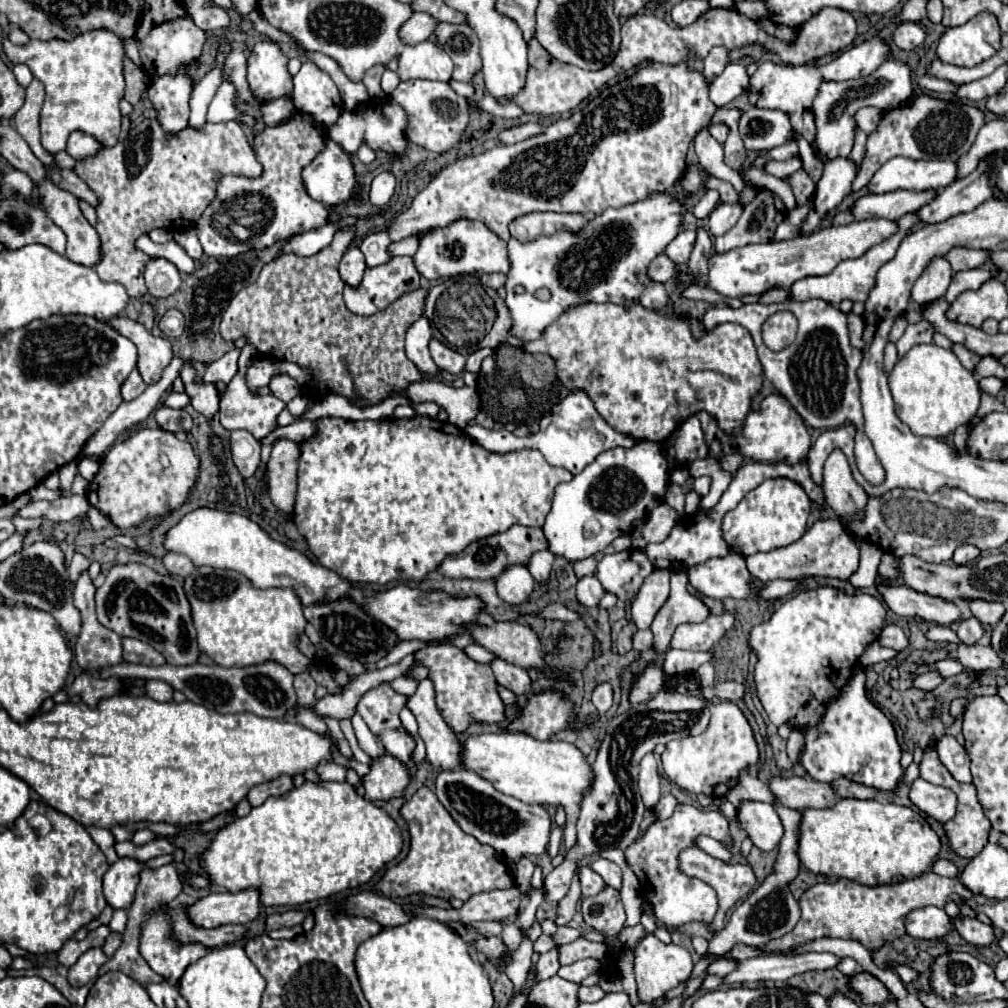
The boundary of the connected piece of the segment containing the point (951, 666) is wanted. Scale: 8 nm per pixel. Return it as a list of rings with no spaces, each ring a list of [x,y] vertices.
[[[946,659],[946,661],[938,661],[932,667],[918,667],[918,673],[926,673],[926,671],[940,671],[944,677],[952,677],[952,675],[960,675],[960,673],[972,673],[972,669],[964,667],[960,661],[954,659]]]

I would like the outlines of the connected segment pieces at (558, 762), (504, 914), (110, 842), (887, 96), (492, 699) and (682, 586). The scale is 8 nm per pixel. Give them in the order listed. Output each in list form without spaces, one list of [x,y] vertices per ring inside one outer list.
[[[480,733],[468,735],[462,741],[460,765],[462,769],[478,773],[490,781],[500,793],[516,797],[524,803],[538,805],[564,805],[566,807],[566,831],[564,847],[570,851],[576,845],[576,819],[584,793],[592,783],[592,769],[584,755],[566,741],[538,741],[528,733]]]
[[[518,887],[510,889],[494,889],[484,891],[474,897],[470,897],[460,909],[438,909],[438,907],[412,907],[404,905],[404,909],[412,909],[416,915],[424,915],[436,921],[446,919],[460,919],[460,921],[498,921],[502,923],[502,939],[510,949],[518,949],[522,941],[522,933],[518,933],[518,909],[520,909],[520,891]]]
[[[88,827],[88,833],[90,833],[90,837],[96,841],[96,845],[102,849],[102,853],[106,855],[106,859],[108,859],[110,863],[114,863],[114,861],[118,859],[118,855],[116,855],[116,849],[114,849],[114,845],[116,845],[116,839],[114,839],[112,831],[110,831],[110,829]]]
[[[888,59],[884,61],[872,75],[856,79],[856,81],[832,81],[820,85],[820,93],[812,105],[812,111],[816,113],[816,145],[818,151],[824,153],[830,159],[836,157],[848,157],[854,145],[854,133],[856,133],[856,113],[862,107],[878,107],[882,111],[892,111],[910,99],[914,93],[912,81],[910,81],[910,69],[902,61]]]
[[[436,643],[414,651],[416,665],[428,667],[428,679],[434,683],[436,693],[436,707],[446,721],[446,725],[456,733],[464,733],[472,723],[496,725],[506,719],[504,703],[498,695],[498,683],[490,669],[490,665],[476,663],[470,659],[464,649],[448,643]]]
[[[672,573],[670,577],[670,597],[658,611],[652,633],[654,633],[654,647],[656,649],[668,649],[672,635],[678,625],[684,623],[700,623],[708,617],[708,607],[694,595],[686,591],[686,573]]]

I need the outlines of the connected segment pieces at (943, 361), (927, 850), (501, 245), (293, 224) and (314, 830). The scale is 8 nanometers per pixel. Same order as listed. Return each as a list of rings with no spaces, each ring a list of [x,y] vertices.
[[[916,345],[910,349],[910,353],[894,365],[894,371],[888,375],[888,385],[896,403],[896,415],[916,435],[942,439],[960,425],[968,425],[980,407],[982,393],[972,371],[968,371],[952,351],[938,345]]]
[[[838,799],[834,807],[828,809],[804,809],[802,819],[798,825],[798,859],[802,867],[810,869],[812,873],[826,875],[826,877],[846,877],[858,881],[862,885],[884,885],[896,883],[908,877],[918,877],[920,873],[928,871],[938,855],[940,839],[922,821],[922,815],[908,807],[900,807],[894,803],[878,803],[876,799]]]
[[[456,219],[446,227],[434,227],[418,233],[418,251],[412,257],[418,273],[428,280],[453,278],[465,274],[504,273],[510,271],[506,241],[502,241],[484,223]]]
[[[294,111],[288,121],[254,133],[252,149],[264,171],[260,177],[224,175],[218,179],[214,201],[194,225],[204,253],[210,257],[236,257],[248,249],[272,247],[278,241],[324,227],[332,213],[314,201],[302,183],[304,167],[308,167],[324,147],[324,125],[304,111]]]
[[[312,783],[278,795],[268,797],[264,805],[254,807],[246,817],[234,819],[218,831],[210,849],[202,855],[202,867],[216,885],[236,893],[248,887],[260,889],[260,901],[272,905],[302,905],[318,899],[328,899],[346,889],[368,883],[386,863],[396,859],[402,851],[404,837],[396,821],[374,803],[366,801],[356,789],[344,783]]]

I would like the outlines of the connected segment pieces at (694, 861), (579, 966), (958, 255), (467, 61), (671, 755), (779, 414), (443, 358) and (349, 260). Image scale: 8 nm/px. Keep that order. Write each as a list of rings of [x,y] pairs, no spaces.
[[[692,847],[692,849],[686,849],[684,853],[680,853],[680,869],[682,869],[686,875],[698,877],[698,879],[706,881],[710,887],[716,889],[716,893],[718,893],[718,913],[716,913],[714,921],[710,923],[710,927],[712,927],[714,931],[720,931],[720,929],[724,927],[726,911],[730,911],[730,909],[736,905],[736,901],[744,899],[744,897],[752,891],[752,887],[756,885],[756,875],[754,875],[754,871],[752,871],[752,867],[750,867],[748,863],[736,863],[736,865],[728,863],[728,865],[726,865],[726,863],[722,863],[722,861],[718,861],[718,859],[714,859],[714,857],[710,857],[708,853],[704,853],[704,851],[698,849],[698,847]]]
[[[582,959],[582,961],[576,961],[572,965],[566,965],[566,967],[560,967],[558,975],[568,979],[568,981],[574,981],[574,983],[582,983],[588,975],[594,975],[594,973],[600,973],[602,971],[602,961],[600,959]]]
[[[954,247],[948,251],[946,261],[952,265],[954,273],[958,271],[968,271],[974,267],[980,267],[988,261],[988,251],[980,249],[964,249],[964,247]]]
[[[440,23],[436,27],[438,45],[452,57],[454,73],[452,79],[470,83],[472,77],[482,69],[480,41],[470,25],[448,25]]]
[[[716,701],[708,703],[708,707],[712,713],[708,729],[696,737],[670,741],[662,753],[662,767],[678,787],[690,793],[722,797],[736,785],[740,769],[746,769],[758,761],[758,747],[752,729],[736,703]]]
[[[782,395],[766,397],[760,405],[760,411],[752,411],[748,415],[744,429],[738,437],[728,437],[726,433],[720,433],[716,421],[704,411],[696,413],[696,417],[700,417],[700,423],[704,425],[704,433],[708,433],[710,457],[718,457],[722,453],[730,453],[730,451],[740,451],[746,459],[796,463],[796,461],[806,459],[808,449],[810,449],[810,435],[806,431],[802,417],[794,411],[794,407]]]
[[[438,339],[430,341],[430,355],[440,369],[444,369],[452,375],[462,375],[466,371],[466,357],[462,353],[442,345]]]
[[[352,247],[344,253],[344,257],[340,261],[340,277],[352,289],[356,289],[362,283],[362,275],[364,275],[364,273],[358,273],[360,267],[356,267],[356,253],[358,253],[358,249]]]

